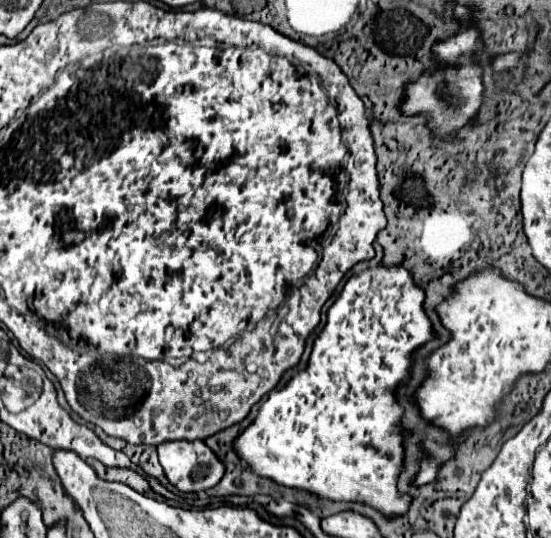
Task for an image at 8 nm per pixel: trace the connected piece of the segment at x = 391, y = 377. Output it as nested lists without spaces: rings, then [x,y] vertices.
[[[403,265],[367,267],[359,275],[353,275],[339,299],[329,307],[327,323],[313,341],[307,367],[299,369],[285,387],[269,393],[253,423],[233,439],[231,447],[235,455],[259,477],[283,487],[309,491],[317,499],[365,503],[385,519],[407,515],[413,497],[401,493],[397,487],[405,459],[405,433],[401,429],[403,411],[395,401],[395,389],[410,378],[413,351],[435,337],[423,301],[425,291],[415,285],[413,273]]]

